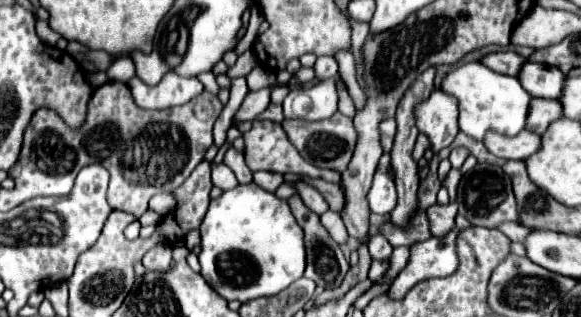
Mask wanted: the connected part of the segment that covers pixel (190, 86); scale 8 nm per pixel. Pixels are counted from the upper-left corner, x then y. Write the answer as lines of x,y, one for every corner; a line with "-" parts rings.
173,72
165,74
157,86
145,86
139,78
131,78
129,82
131,94
137,106
147,110
165,110
173,106
183,106
185,102
193,100
205,88
197,78
181,78

